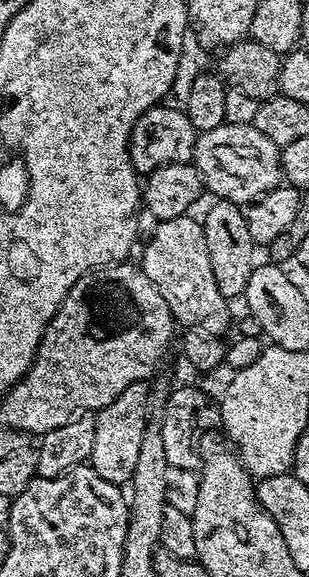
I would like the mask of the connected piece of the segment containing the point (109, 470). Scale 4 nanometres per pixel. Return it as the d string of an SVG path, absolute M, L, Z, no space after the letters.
M147 382L132 383L110 405L95 412L96 428L94 429L94 449L90 465L98 473L98 477L106 477L106 481L117 485L129 482L134 473L134 464L138 462L138 452L142 446L142 433L146 433L146 425L150 418L148 412Z

